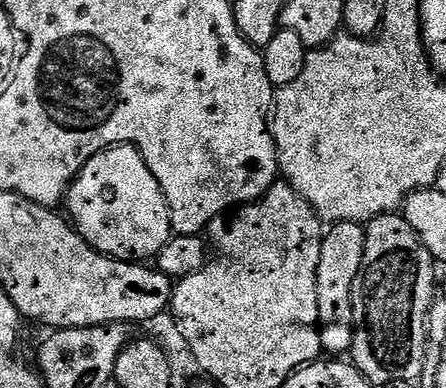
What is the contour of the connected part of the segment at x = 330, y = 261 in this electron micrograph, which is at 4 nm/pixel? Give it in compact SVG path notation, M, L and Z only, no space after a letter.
M335 221L325 230L322 238L320 267L316 275L316 307L320 343L327 354L349 354L354 342L352 287L356 283L356 275L364 259L365 246L366 230L356 221Z

